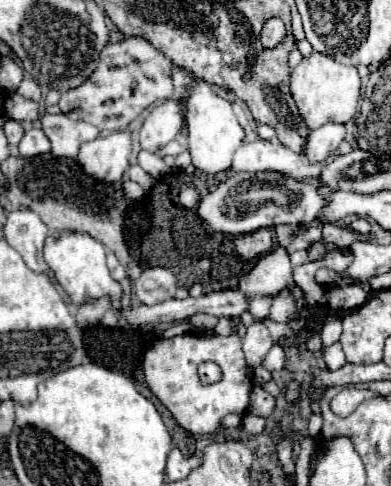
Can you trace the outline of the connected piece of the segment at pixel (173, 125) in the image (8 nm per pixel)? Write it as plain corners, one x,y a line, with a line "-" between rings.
164,100
156,104
140,130
140,146
148,152
172,142
184,126
184,112
176,100

